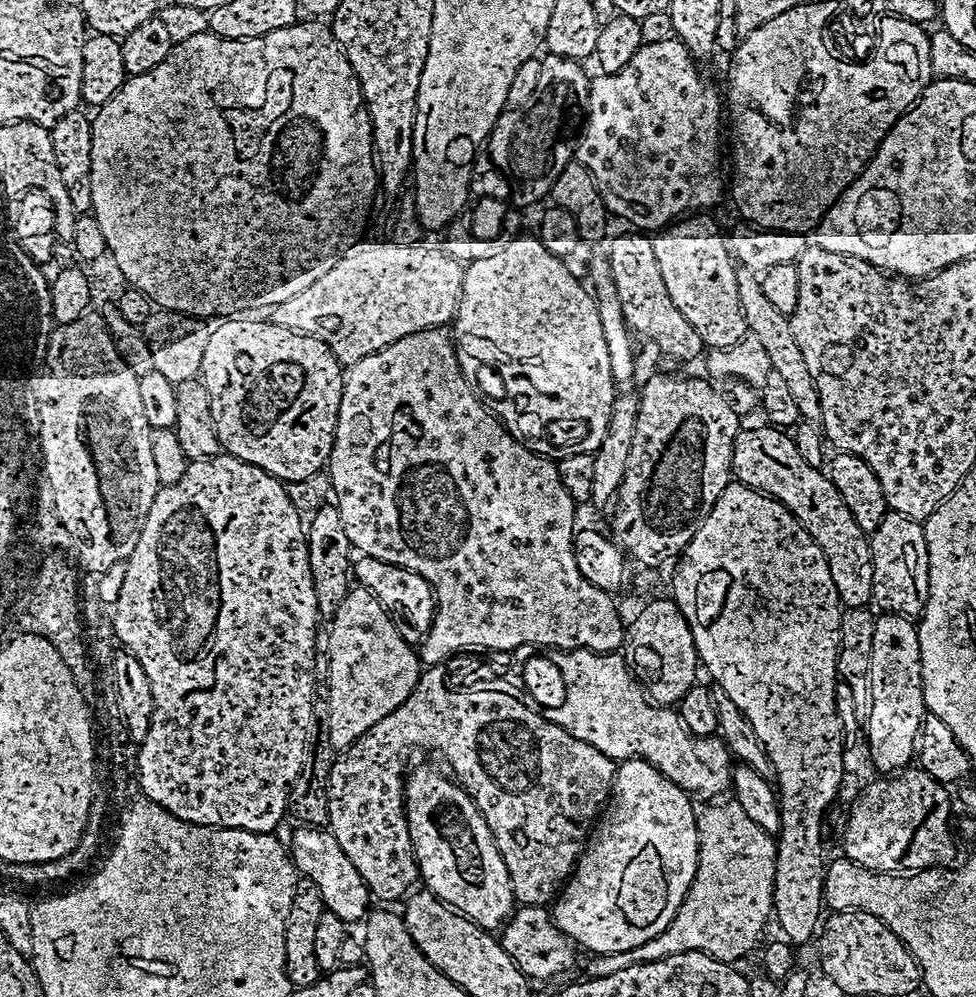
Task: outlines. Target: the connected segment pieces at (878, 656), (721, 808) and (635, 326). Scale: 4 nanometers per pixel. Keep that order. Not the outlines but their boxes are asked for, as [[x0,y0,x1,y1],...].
[[866,614,926,774],[588,802,776,977],[606,232,706,360]]

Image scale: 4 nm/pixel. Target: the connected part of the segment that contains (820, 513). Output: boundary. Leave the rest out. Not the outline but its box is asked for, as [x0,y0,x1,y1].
[731,426,872,608]

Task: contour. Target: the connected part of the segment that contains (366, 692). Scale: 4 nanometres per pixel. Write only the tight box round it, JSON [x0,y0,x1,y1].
[328,591,422,750]

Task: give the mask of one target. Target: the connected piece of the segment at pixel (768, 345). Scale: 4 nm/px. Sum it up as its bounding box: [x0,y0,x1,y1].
[735,266,821,425]

